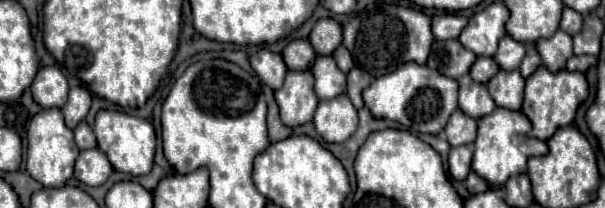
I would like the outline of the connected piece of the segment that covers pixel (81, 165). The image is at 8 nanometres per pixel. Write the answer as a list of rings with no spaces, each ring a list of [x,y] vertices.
[[[92,148],[92,150],[80,152],[80,156],[76,160],[74,176],[80,182],[84,182],[86,186],[102,186],[112,172],[114,170],[112,170],[106,154],[102,154],[98,148]]]

